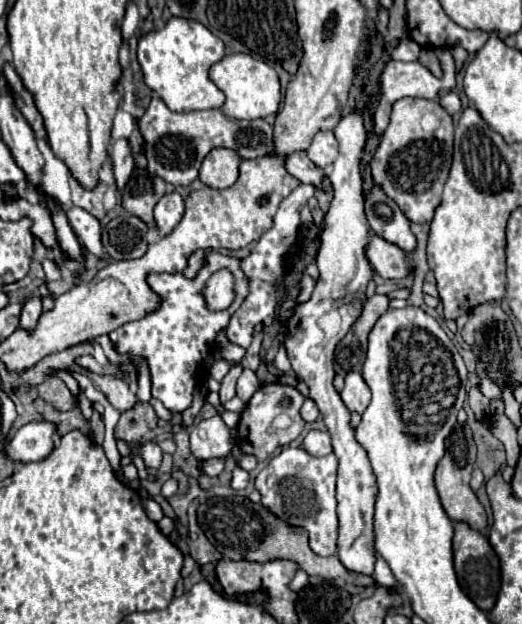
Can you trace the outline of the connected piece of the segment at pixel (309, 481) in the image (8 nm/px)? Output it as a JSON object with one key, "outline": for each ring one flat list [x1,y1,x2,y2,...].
{"outline":[[285,447,275,455,257,475,255,487,261,493,261,503,289,521,289,525,305,527,309,531,309,545,317,555,335,555,337,553,337,499,335,499,335,477,337,477,337,457,333,453,325,457,311,457,301,447]]}

